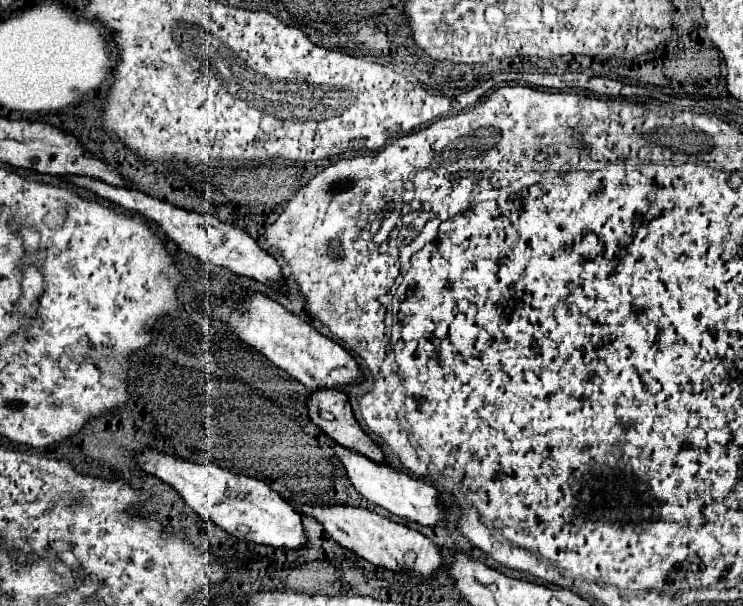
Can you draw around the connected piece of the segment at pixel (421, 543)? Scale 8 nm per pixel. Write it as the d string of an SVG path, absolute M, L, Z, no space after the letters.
M288 500L288 504L292 504L298 512L314 516L340 546L356 552L358 556L362 556L364 560L368 560L376 566L430 576L442 564L438 546L432 540L422 536L418 530L412 530L404 524L390 522L388 518L382 518L366 508L356 508L356 506L346 506L346 504L334 504L334 506L296 504L292 500Z

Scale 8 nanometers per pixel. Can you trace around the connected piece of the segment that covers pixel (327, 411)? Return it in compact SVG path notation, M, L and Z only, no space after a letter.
M314 390L308 394L308 416L310 420L326 432L334 442L354 448L374 462L382 462L384 456L376 444L362 432L358 422L352 416L348 398L340 390Z

